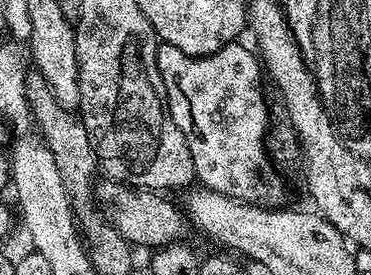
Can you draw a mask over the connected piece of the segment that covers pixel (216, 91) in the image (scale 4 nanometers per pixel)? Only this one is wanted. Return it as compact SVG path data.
M160 42L156 48L156 63L162 76L164 96L168 99L168 110L174 124L178 124L178 128L186 136L186 144L194 160L196 182L208 190L222 192L240 202L276 208L281 205L280 197L284 194L284 188L272 176L274 166L266 149L270 121L268 122L268 106L264 103L264 90L260 87L262 62L251 49L248 51L240 45L224 46L204 58L195 58L182 52L182 48L174 48L174 44Z

